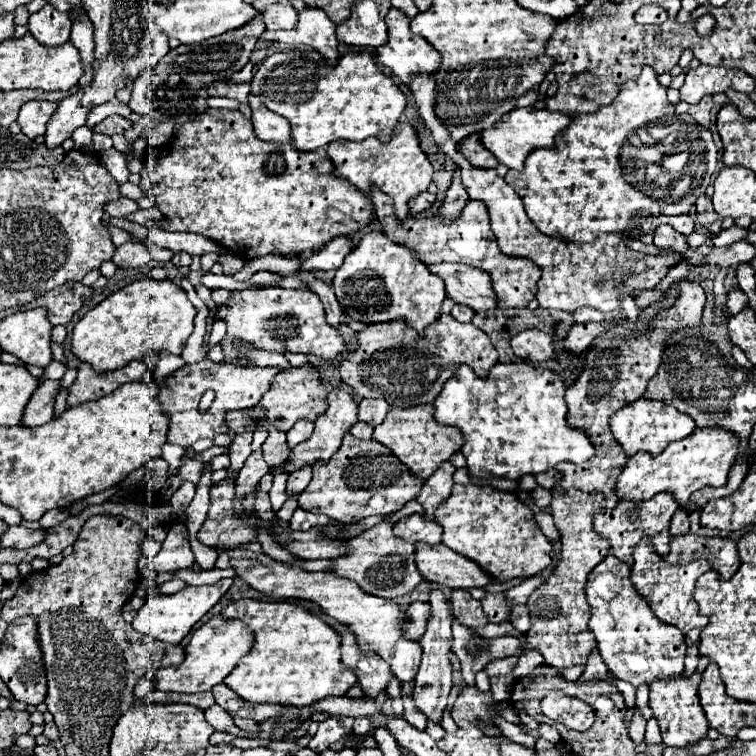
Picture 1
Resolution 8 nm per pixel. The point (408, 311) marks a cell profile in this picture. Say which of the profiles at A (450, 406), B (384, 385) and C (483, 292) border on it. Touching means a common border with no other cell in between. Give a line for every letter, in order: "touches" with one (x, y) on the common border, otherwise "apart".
A: apart
B: touches (406, 323)
C: touches (440, 277)

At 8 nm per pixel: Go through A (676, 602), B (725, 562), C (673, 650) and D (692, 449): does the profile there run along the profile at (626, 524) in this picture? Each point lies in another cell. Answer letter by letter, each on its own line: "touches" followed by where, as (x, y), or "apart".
A: touches (634, 548)
B: touches (668, 546)
C: touches (619, 558)
D: touches (653, 495)

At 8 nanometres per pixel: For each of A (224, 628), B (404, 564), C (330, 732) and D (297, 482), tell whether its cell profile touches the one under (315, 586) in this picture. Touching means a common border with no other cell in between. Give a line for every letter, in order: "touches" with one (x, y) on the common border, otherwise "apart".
A: apart
B: touches (362, 588)
C: apart
D: apart

